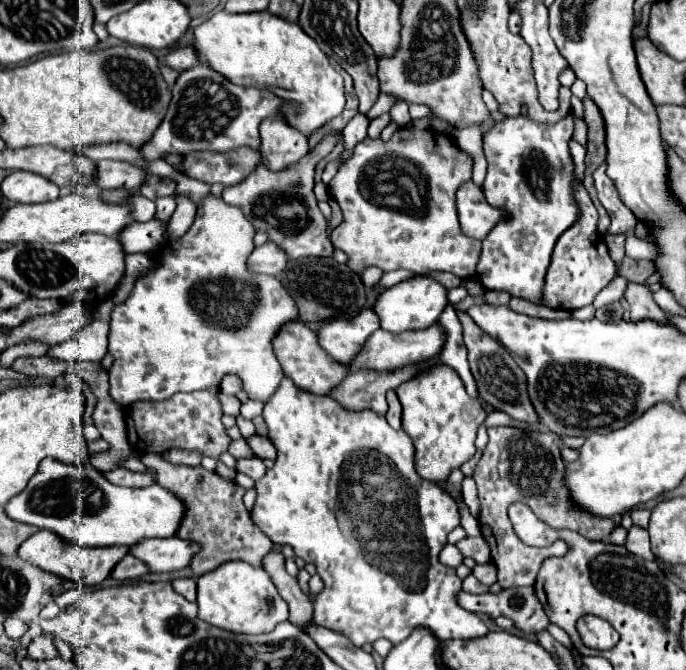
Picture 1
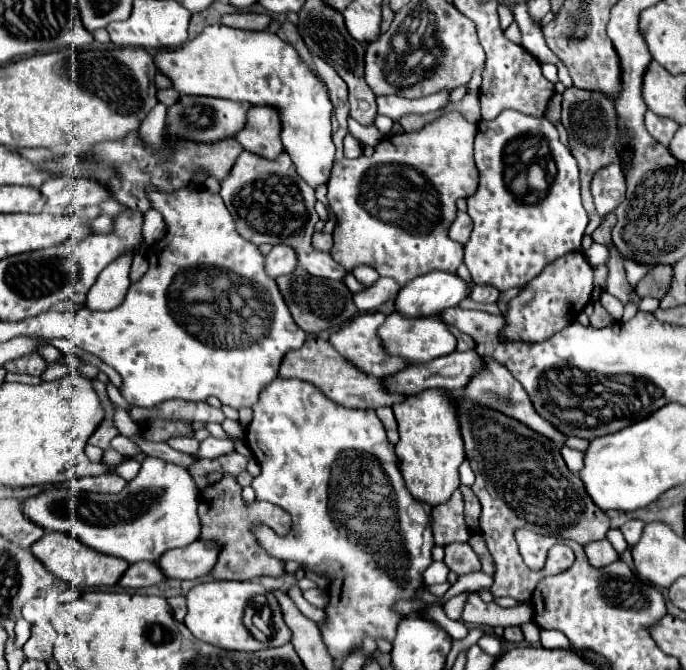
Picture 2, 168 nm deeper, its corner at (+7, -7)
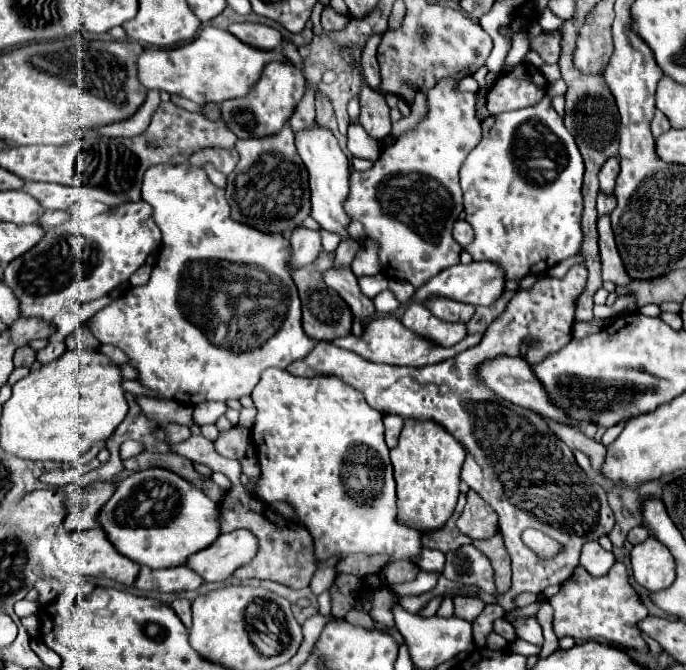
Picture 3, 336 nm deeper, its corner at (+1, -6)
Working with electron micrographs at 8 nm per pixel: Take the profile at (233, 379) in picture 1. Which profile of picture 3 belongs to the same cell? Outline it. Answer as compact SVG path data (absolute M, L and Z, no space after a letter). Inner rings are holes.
M209 400L209 402L205 402L205 404L197 404L197 406L195 406L193 418L195 418L195 422L197 422L199 426L203 426L203 424L215 424L217 418L219 418L221 414L225 414L225 412L227 412L227 404L217 402L217 400Z

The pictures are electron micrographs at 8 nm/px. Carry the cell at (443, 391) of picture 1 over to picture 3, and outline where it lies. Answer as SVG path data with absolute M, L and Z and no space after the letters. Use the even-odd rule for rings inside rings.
M405 420L399 444L391 450L399 522L417 526L423 534L441 528L455 510L465 456L465 448L441 424L433 420Z

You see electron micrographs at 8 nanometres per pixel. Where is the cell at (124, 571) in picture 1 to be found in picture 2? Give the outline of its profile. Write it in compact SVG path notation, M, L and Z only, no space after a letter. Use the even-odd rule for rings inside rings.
M133 563L129 565L129 569L125 571L125 575L121 577L119 585L121 587L131 587L131 589L139 589L139 587L149 587L149 585L157 585L165 579L163 571L159 569L157 563Z

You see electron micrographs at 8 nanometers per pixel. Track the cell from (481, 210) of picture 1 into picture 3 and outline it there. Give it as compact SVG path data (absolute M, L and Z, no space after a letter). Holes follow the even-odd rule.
M457 220L453 228L453 238L465 248L469 242L473 242L473 228L467 220Z

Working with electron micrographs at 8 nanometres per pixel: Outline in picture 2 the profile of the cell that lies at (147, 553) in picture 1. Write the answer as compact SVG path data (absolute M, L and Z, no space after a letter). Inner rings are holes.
M197 539L183 549L167 551L159 559L159 567L169 579L199 579L211 573L217 555L219 543Z

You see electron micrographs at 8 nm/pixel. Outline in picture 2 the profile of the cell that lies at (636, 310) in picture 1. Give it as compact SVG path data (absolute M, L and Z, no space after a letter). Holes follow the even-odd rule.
M609 245L609 259L607 259L607 269L609 269L609 275L607 275L607 291L611 295L615 295L617 299L621 299L623 303L627 301L635 301L639 303L639 299L635 299L627 279L625 279L625 267L623 267L623 255L619 255L619 251L615 249L615 245Z

